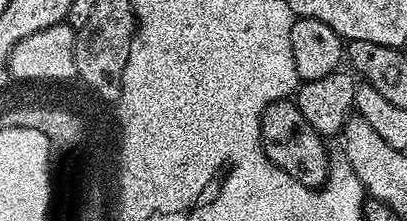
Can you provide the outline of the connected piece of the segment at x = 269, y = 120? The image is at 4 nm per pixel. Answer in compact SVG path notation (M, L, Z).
M284 99L269 103L261 115L261 143L265 155L285 175L297 179L310 189L318 189L327 182L327 174L331 172L332 162L327 161L327 149L324 138L320 137L313 127L305 120L305 115L295 106L294 100Z

